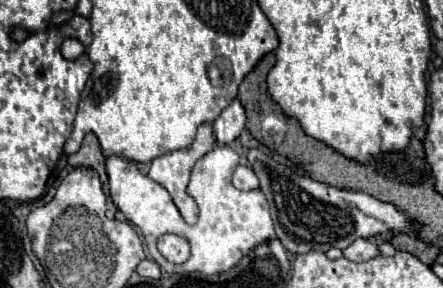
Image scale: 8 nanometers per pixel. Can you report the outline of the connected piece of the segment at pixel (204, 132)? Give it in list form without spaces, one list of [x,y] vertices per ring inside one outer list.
[[[204,123],[204,125],[198,127],[196,139],[194,139],[194,143],[192,143],[190,147],[178,149],[178,151],[174,151],[174,153],[168,153],[168,155],[162,155],[162,157],[156,157],[156,159],[152,161],[152,165],[150,165],[150,171],[148,171],[148,177],[150,177],[152,181],[156,181],[156,183],[160,183],[162,187],[166,187],[166,191],[170,193],[174,205],[178,207],[180,215],[184,217],[184,221],[186,221],[188,225],[194,225],[194,223],[198,221],[198,205],[196,205],[196,201],[186,193],[186,185],[188,185],[188,179],[190,179],[190,171],[192,171],[194,163],[196,163],[202,155],[206,155],[208,151],[214,149],[214,145],[216,145],[216,139],[214,139],[212,125],[210,125],[210,123]]]

